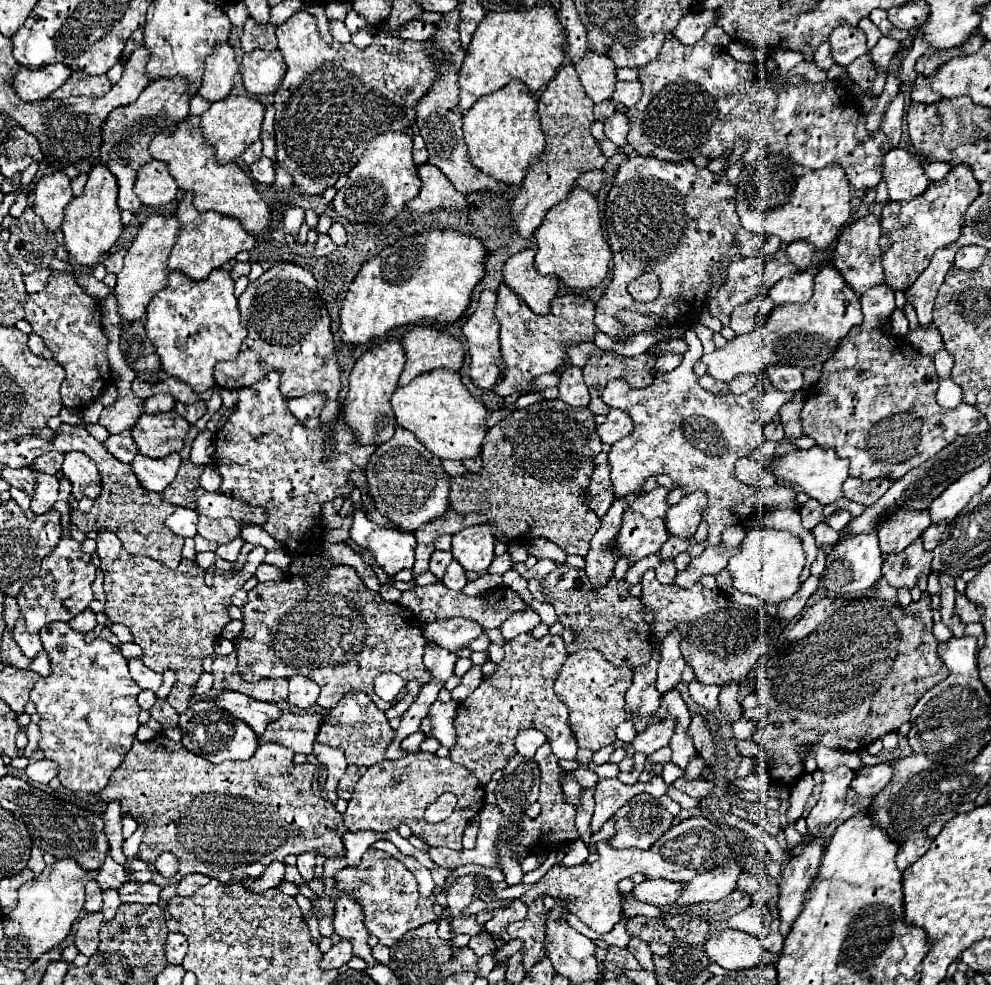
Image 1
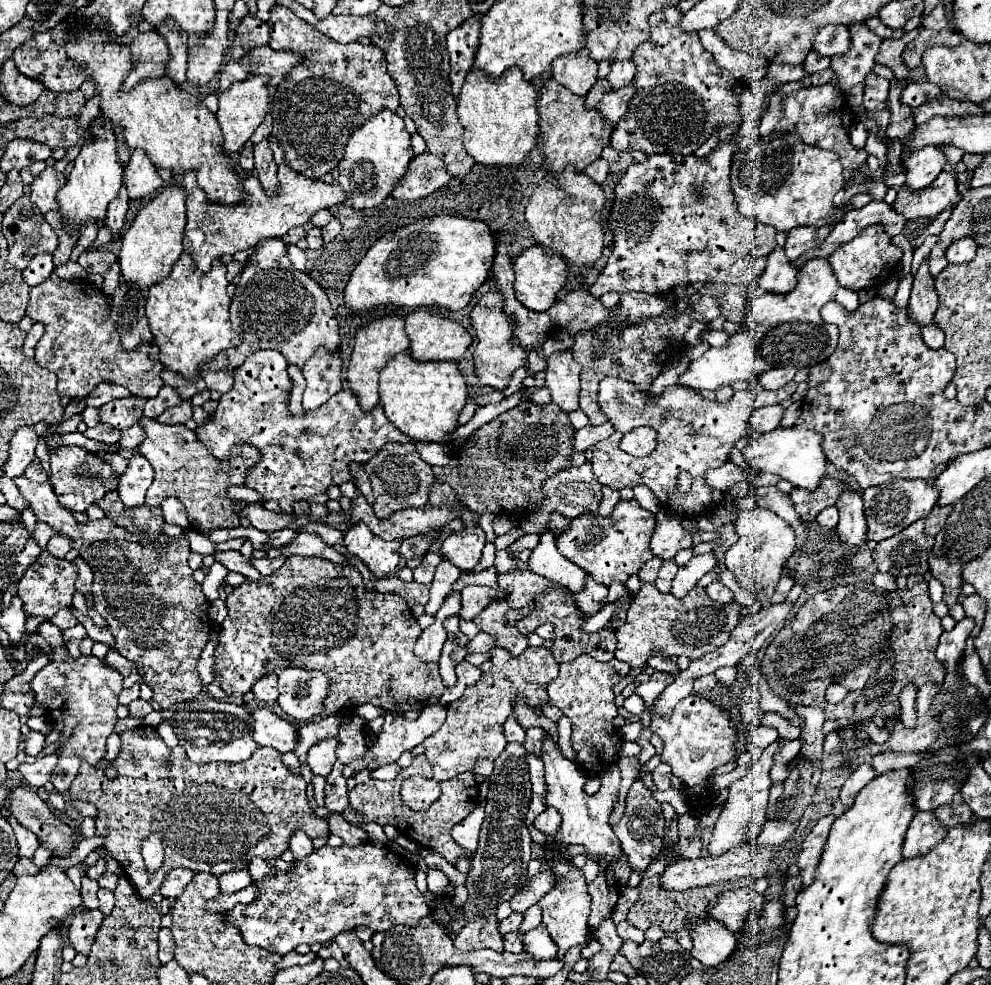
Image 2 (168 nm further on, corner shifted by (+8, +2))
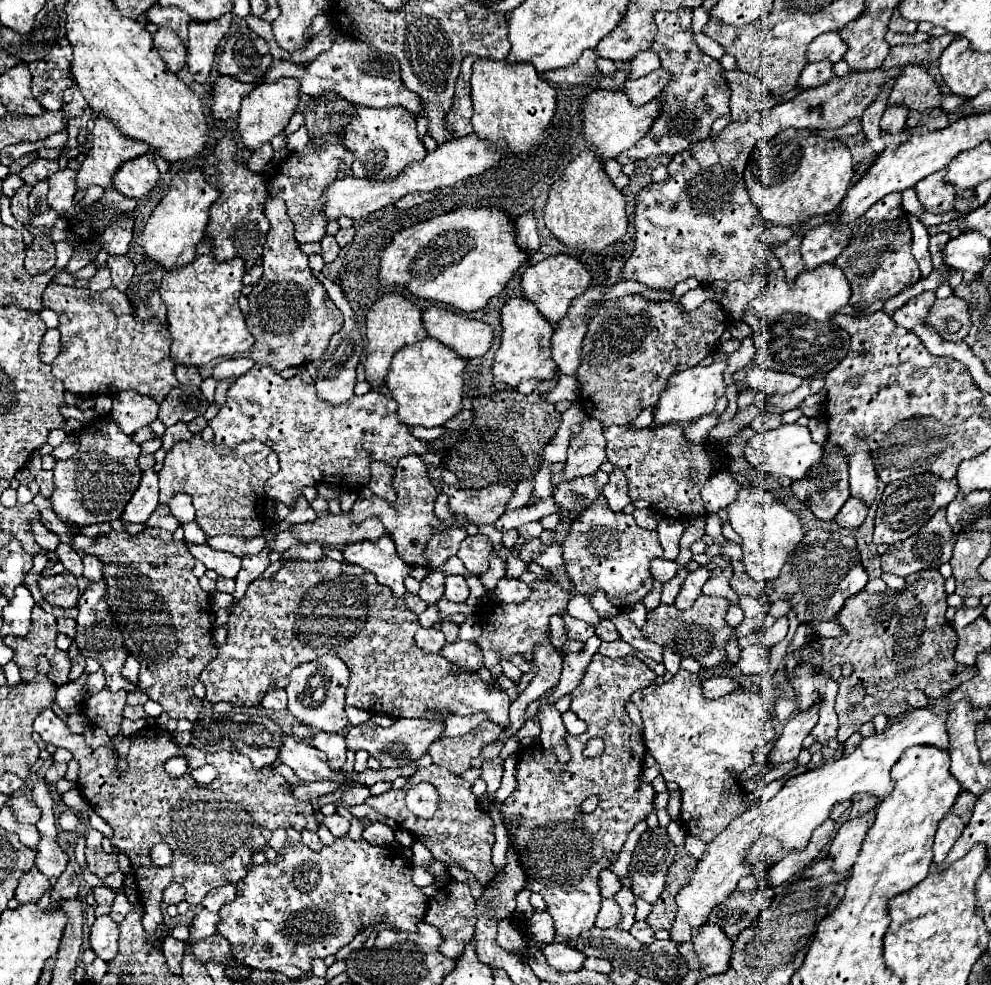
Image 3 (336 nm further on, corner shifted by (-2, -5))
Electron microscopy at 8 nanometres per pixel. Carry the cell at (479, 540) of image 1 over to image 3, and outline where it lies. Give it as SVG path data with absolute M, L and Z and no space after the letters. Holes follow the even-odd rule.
M478 533L478 535L468 535L458 549L458 557L462 559L464 567L468 569L468 573L474 575L482 575L488 569L488 555L492 551L492 543L490 537Z

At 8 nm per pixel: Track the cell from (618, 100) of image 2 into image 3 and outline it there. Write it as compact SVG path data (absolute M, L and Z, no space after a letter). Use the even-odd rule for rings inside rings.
M656 69L650 75L646 75L644 79L636 79L636 81L628 79L624 85L624 93L628 95L628 99L634 105L644 105L660 93L660 89L668 83L668 79L670 79L668 73L664 73L662 69Z

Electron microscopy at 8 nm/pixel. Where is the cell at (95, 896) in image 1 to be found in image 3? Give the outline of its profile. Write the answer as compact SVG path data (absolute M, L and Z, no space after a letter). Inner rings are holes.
M94 887L94 899L98 901L98 905L112 905L114 895L116 893L110 887Z

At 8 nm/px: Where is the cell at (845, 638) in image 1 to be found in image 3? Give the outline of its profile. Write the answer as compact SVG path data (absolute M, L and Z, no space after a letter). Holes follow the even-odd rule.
M918 571L906 577L906 589L902 593L868 593L860 591L844 607L836 621L844 627L844 633L834 639L820 639L816 647L800 647L794 651L796 661L812 659L816 667L824 667L840 685L836 697L836 715L840 719L838 741L844 743L854 731L866 721L872 721L878 713L884 713L888 719L898 719L908 711L906 693L910 689L922 689L930 699L946 695L966 679L974 677L974 667L964 667L954 661L956 631L946 621L946 591L944 579L938 571ZM892 605L892 613L884 615L882 607ZM842 665L852 665L854 671L850 677L842 677ZM862 685L866 695L862 703L848 705L846 695L850 687Z

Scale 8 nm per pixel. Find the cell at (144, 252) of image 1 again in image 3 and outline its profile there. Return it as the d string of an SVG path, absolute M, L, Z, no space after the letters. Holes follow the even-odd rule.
M180 171L172 177L172 185L166 197L158 203L154 213L150 215L144 231L142 231L142 249L144 257L164 265L166 271L180 269L194 259L196 245L204 237L204 229L208 225L208 207L216 201L218 189L208 185L202 177L202 171Z

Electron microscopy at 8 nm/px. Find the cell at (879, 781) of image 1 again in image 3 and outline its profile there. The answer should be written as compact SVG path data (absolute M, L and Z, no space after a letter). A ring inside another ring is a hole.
M854 795L852 797L852 807L850 807L850 817L864 815L864 813L872 811L876 805L878 805L876 795Z

